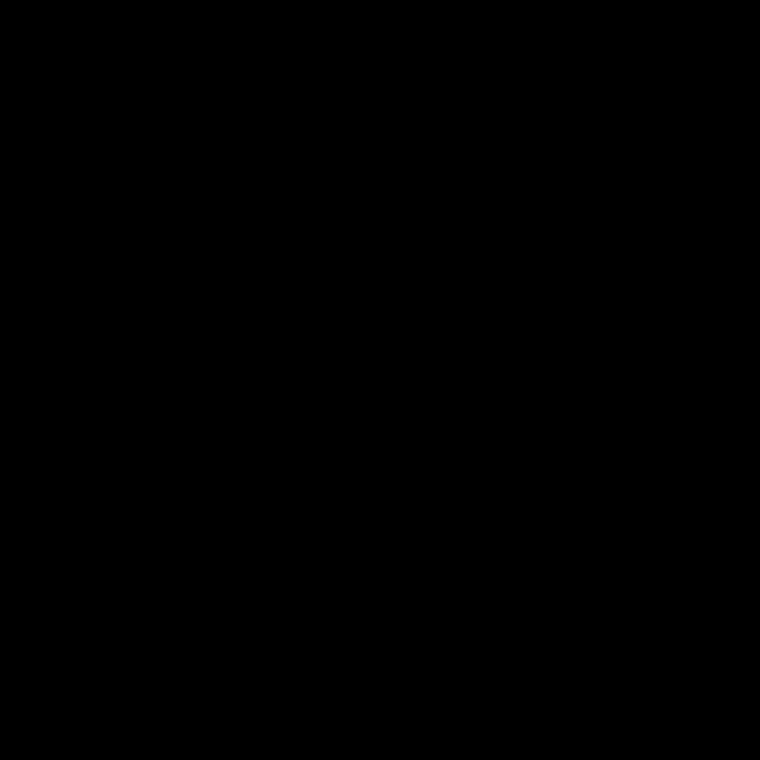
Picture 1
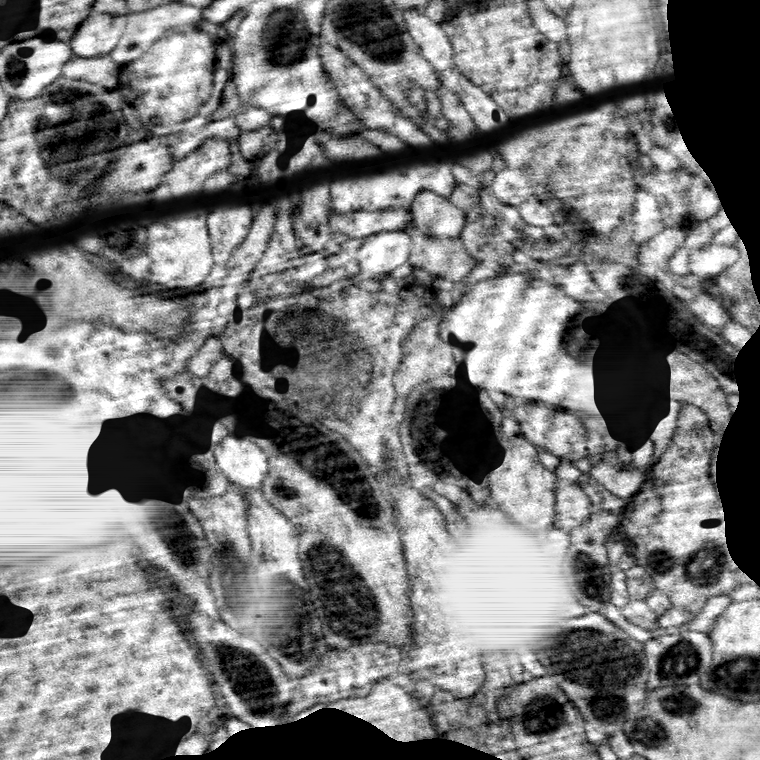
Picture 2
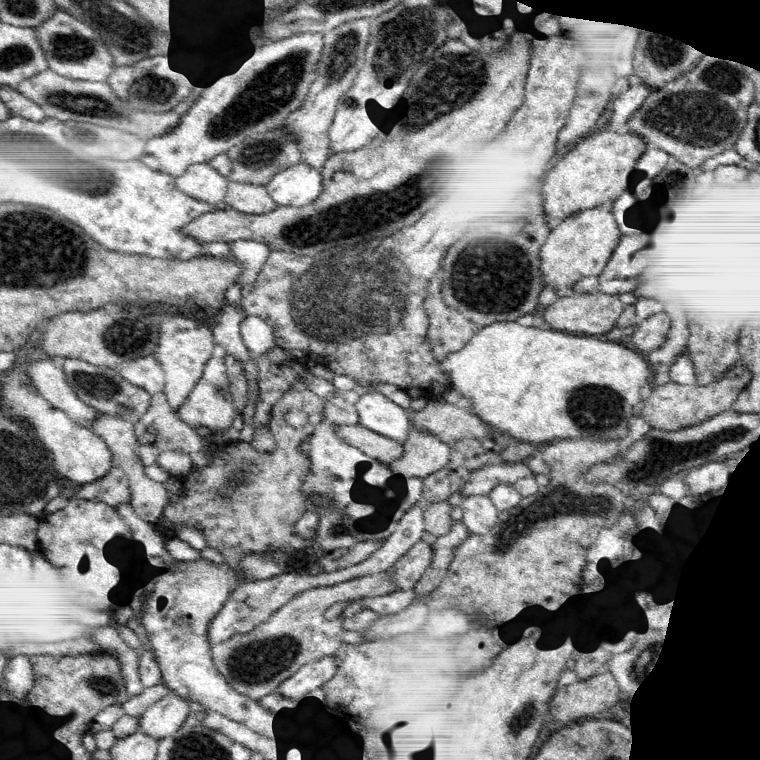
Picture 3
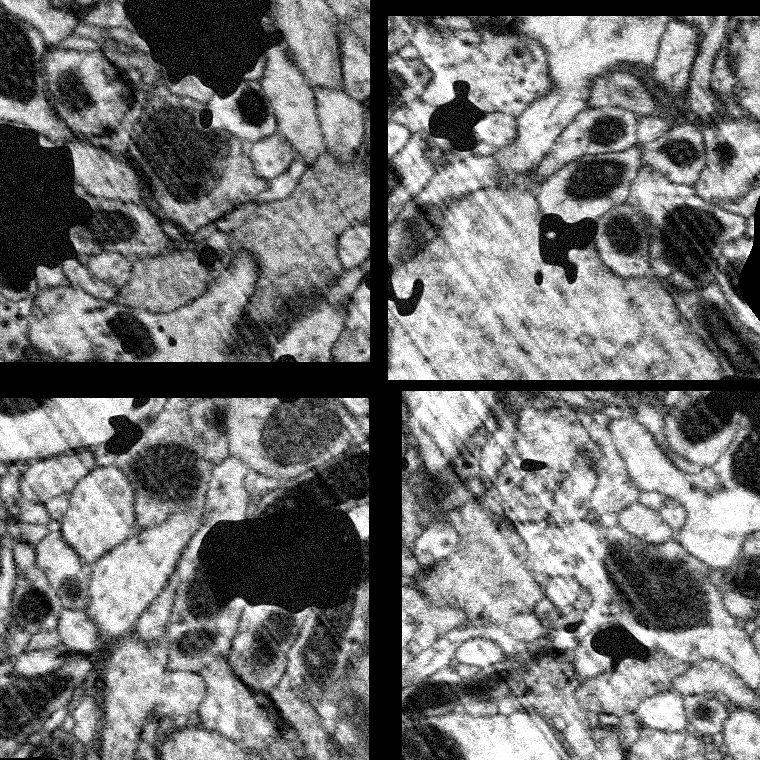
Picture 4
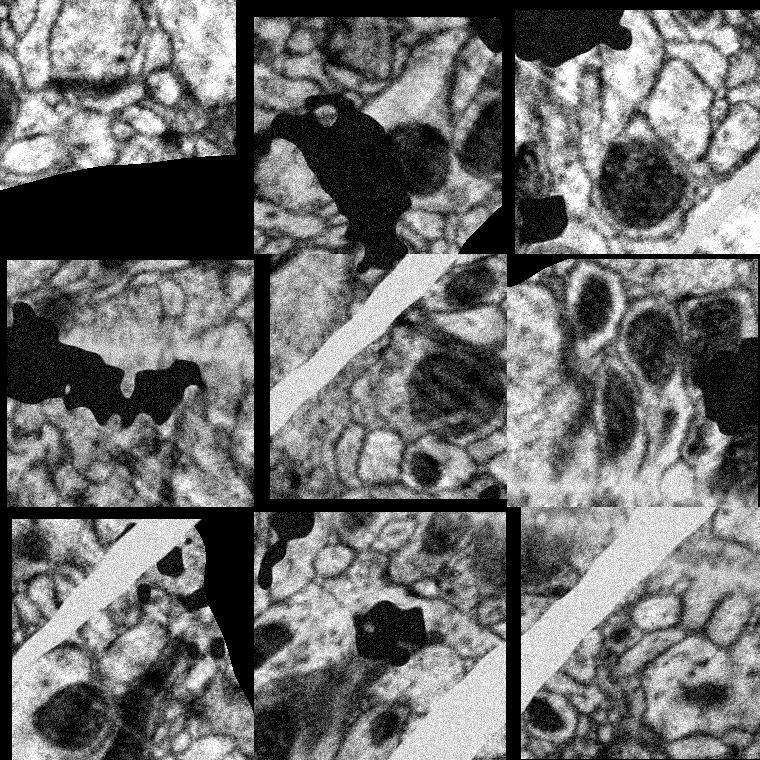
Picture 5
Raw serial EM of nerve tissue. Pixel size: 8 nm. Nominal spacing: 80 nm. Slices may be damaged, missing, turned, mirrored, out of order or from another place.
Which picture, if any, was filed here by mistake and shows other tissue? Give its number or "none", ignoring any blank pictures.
none

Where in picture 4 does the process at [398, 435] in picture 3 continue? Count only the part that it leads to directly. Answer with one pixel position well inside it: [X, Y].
[665, 711]

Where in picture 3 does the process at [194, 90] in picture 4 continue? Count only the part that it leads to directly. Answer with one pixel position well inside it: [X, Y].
[21, 530]

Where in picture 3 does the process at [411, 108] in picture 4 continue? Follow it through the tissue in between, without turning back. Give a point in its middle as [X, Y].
[249, 198]

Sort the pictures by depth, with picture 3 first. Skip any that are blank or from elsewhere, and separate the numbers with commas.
3, 2, 5, 4

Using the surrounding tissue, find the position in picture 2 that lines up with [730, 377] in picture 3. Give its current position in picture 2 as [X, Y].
[711, 423]

